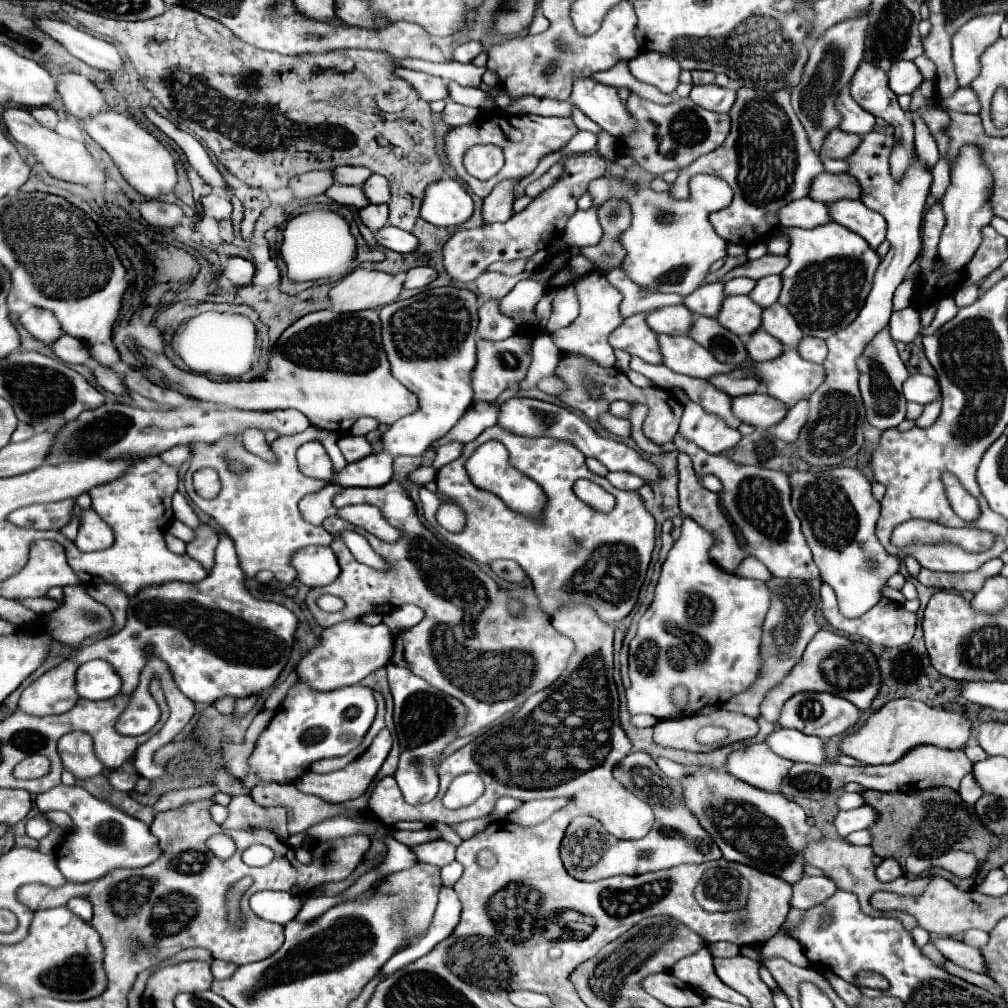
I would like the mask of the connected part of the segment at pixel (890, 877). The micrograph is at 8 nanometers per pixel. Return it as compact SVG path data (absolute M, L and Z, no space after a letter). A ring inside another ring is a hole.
M884 859L878 867L876 867L876 877L880 881L894 881L896 877L902 877L904 869L900 867L900 863L896 859Z

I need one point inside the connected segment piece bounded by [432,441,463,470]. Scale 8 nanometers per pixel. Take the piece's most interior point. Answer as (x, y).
(445, 454)

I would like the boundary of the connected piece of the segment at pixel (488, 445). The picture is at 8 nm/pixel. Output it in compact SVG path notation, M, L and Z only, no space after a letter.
M491 440L481 445L466 461L465 468L468 477L472 479L472 483L474 483L478 489L484 489L484 491L490 491L490 493L498 495L510 509L514 509L514 511L518 511L518 513L532 515L532 517L540 515L540 511L542 511L542 507L544 507L544 503L546 503L544 491L542 491L540 485L536 485L530 477L518 473L518 471L510 465L508 451L502 443Z

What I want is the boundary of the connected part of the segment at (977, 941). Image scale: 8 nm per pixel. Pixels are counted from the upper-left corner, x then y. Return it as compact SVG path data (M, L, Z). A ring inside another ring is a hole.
M972 929L972 931L968 931L966 935L964 935L964 941L968 943L968 945L972 945L972 947L984 947L986 943L988 943L988 933L984 933L984 931L976 931L976 929Z

